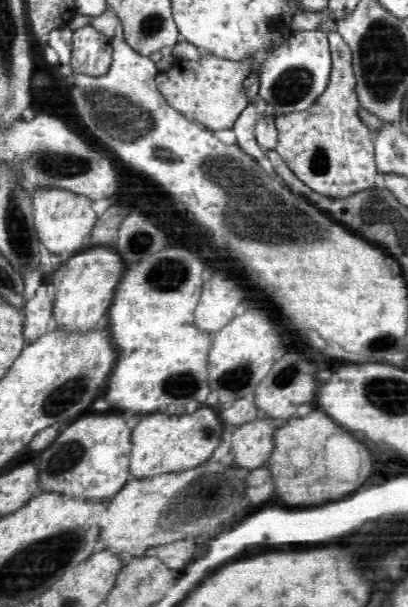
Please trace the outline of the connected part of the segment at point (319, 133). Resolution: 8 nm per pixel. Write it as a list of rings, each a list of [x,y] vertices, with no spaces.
[[[337,31],[328,32],[327,37],[333,61],[326,91],[308,109],[276,116],[278,137],[275,150],[310,189],[324,197],[338,198],[374,186],[377,165],[373,135],[360,116],[350,46]]]

